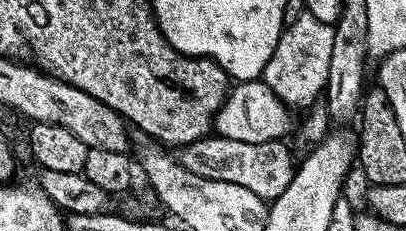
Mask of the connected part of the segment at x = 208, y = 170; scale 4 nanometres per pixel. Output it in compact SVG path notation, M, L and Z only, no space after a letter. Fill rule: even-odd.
M214 133L208 135L206 139L198 139L178 148L177 158L181 166L189 169L189 173L197 173L197 177L209 177L209 181L229 181L229 185L242 185L244 189L257 193L257 197L261 197L264 201L273 201L281 197L285 189L289 189L289 181L293 181L297 166L296 156L286 142L277 139L270 139L264 143L233 141Z

